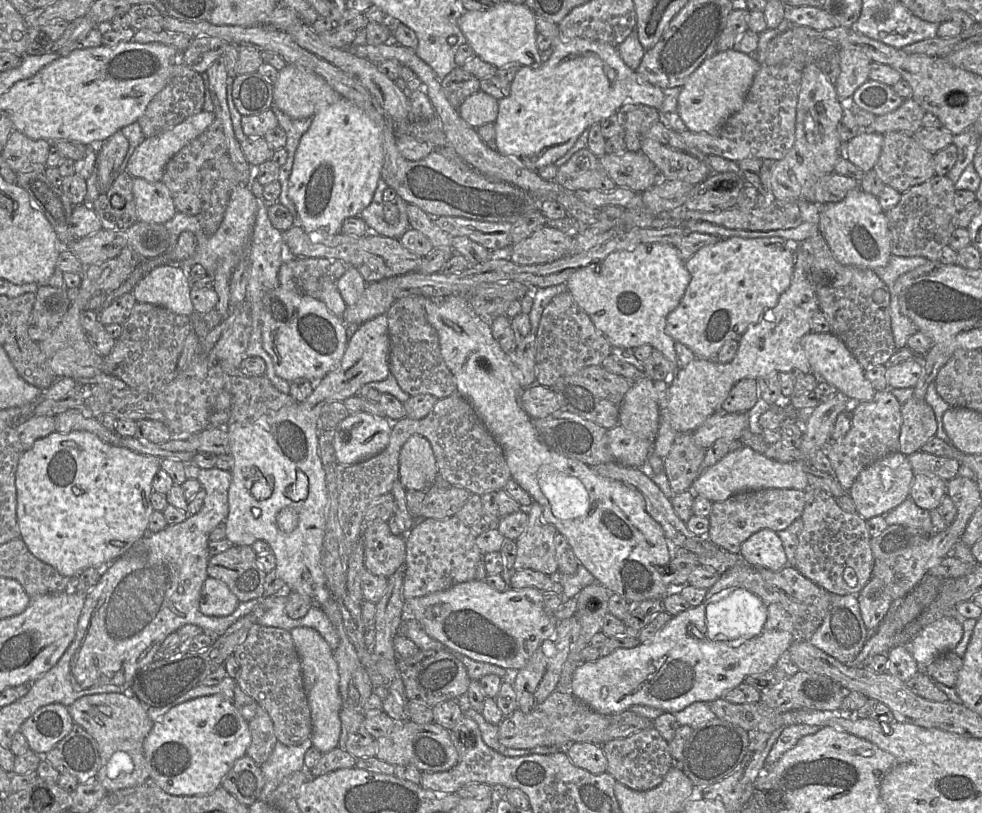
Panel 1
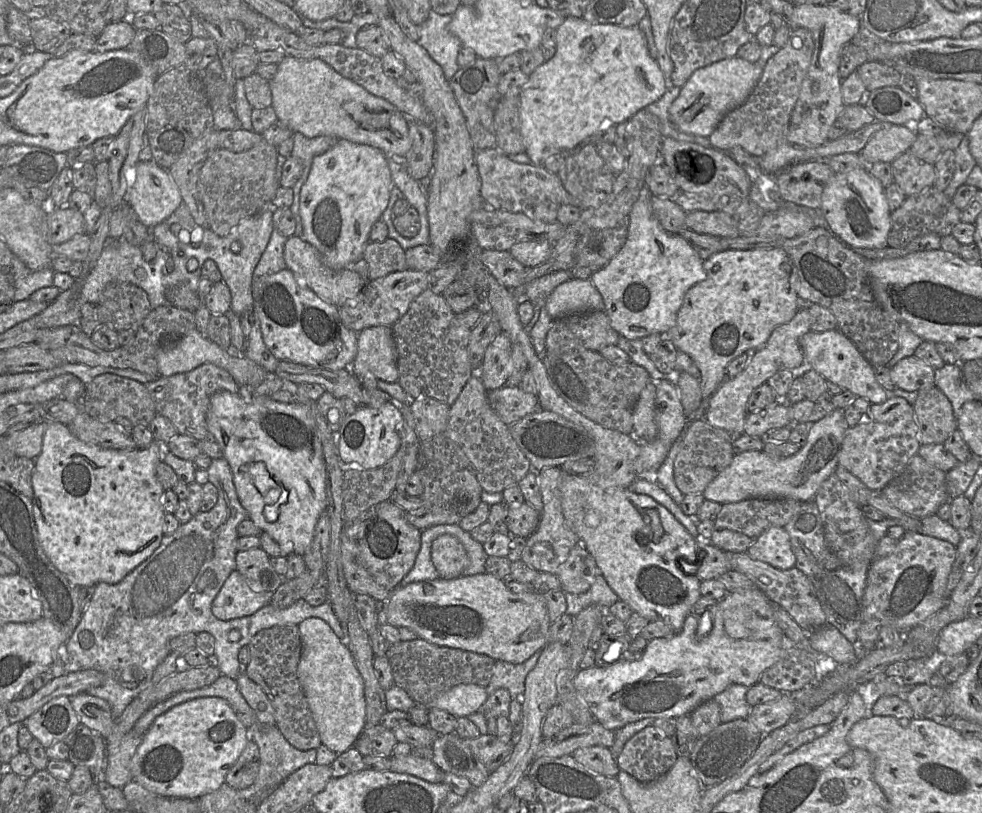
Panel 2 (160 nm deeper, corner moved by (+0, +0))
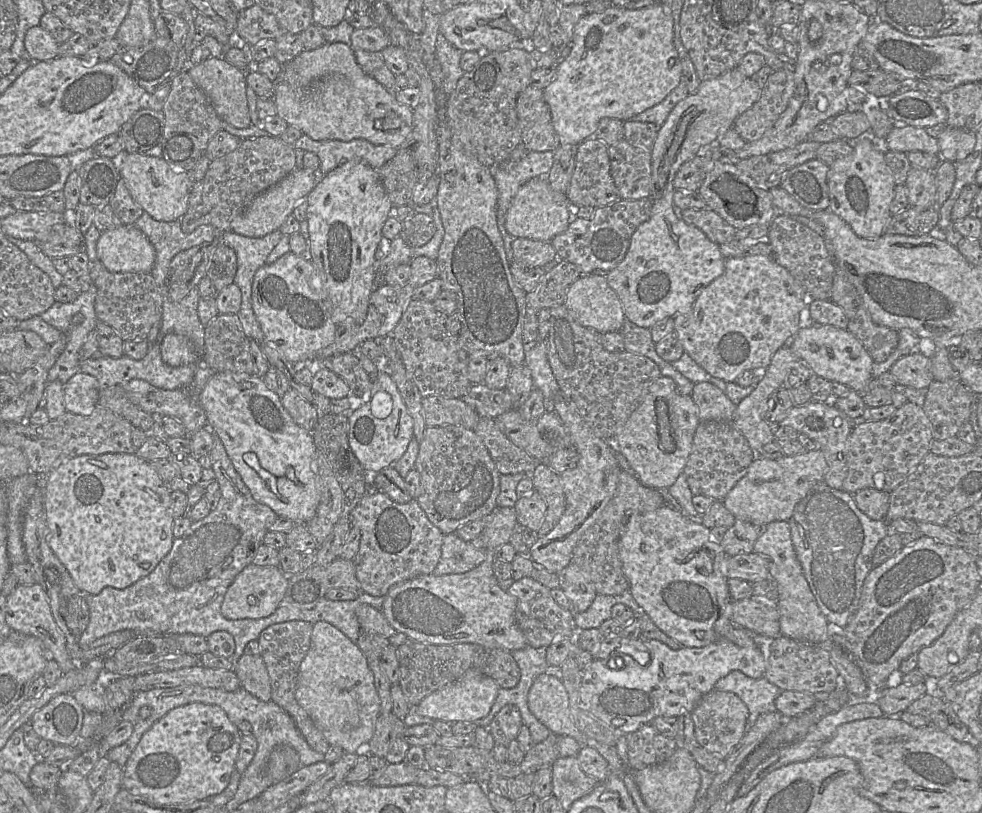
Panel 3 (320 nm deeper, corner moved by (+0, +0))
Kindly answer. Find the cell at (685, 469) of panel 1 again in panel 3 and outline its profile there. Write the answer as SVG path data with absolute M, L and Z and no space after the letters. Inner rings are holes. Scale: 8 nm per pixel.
M700 421L683 473L693 495L703 495L721 501L747 473L756 457L756 452L732 422Z

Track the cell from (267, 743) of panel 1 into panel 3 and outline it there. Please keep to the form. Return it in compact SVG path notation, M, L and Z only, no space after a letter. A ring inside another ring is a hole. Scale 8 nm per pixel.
M243 654L235 665L241 687L261 701L271 700L271 684L263 658L260 655Z

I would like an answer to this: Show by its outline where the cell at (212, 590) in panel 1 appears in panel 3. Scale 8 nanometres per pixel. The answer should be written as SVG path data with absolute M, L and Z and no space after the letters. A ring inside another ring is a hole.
M246 566L229 586L222 606L222 615L229 620L259 619L273 614L282 603L289 585L289 578L280 567Z

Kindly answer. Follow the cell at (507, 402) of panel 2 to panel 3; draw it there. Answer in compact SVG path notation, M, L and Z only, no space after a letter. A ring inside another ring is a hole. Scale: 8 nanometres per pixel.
M484 382L471 386L463 400L480 416L495 419L513 409L512 398L507 389L491 389Z

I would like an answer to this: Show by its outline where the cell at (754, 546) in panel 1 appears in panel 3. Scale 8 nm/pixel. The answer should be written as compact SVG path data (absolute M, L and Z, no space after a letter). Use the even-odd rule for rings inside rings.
M773 521L763 527L754 545L754 552L769 560L770 578L776 585L780 634L798 641L819 644L828 640L832 626L817 605L803 574L791 539L788 521Z

